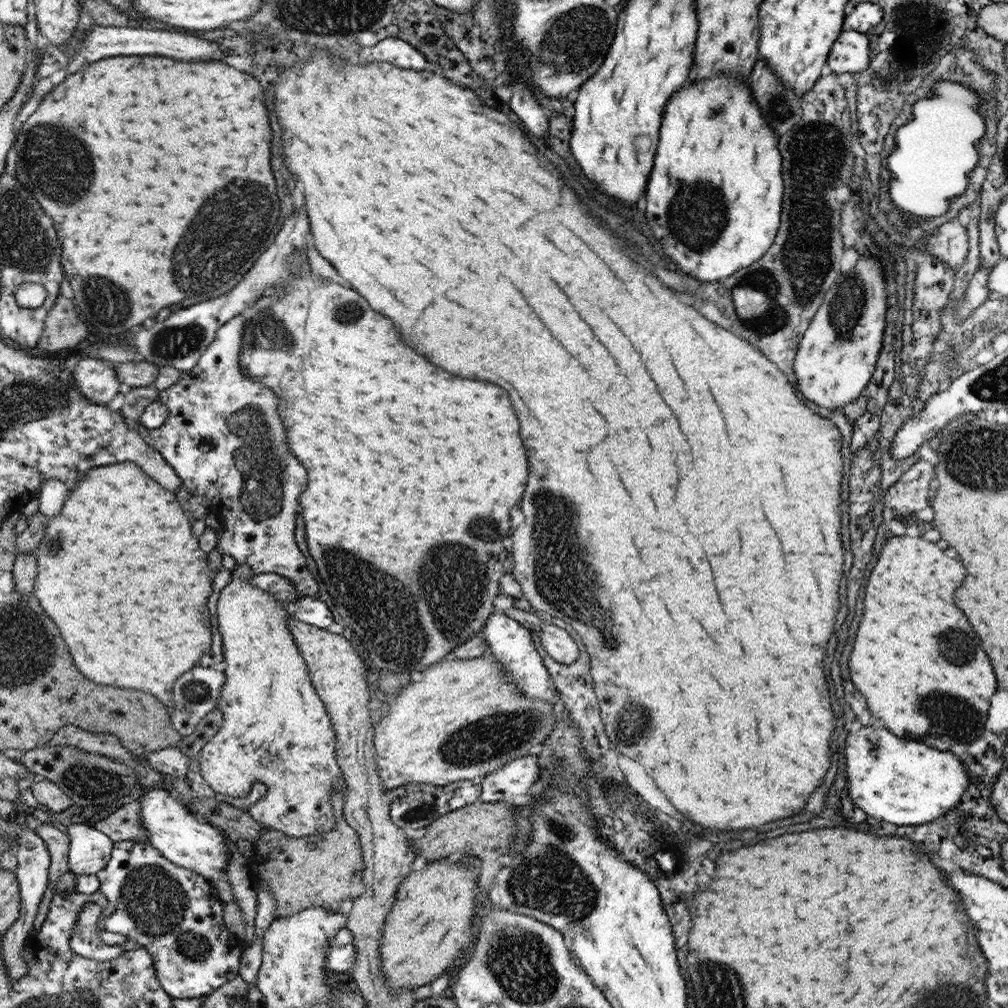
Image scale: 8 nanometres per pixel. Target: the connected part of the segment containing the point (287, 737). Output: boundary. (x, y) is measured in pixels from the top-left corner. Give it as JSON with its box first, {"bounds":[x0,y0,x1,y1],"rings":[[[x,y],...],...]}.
{"bounds":[198,564,348,838],"rings":[[[237,564],[232,571],[233,578],[230,584],[222,589],[220,600],[218,600],[218,628],[223,640],[223,661],[226,662],[225,683],[217,704],[217,708],[223,712],[223,723],[221,729],[202,747],[198,762],[200,774],[203,781],[212,787],[214,792],[224,794],[224,796],[246,798],[250,794],[252,784],[260,782],[267,787],[267,800],[292,800],[292,806],[294,806],[294,800],[298,800],[298,830],[292,830],[292,836],[294,838],[306,838],[306,836],[324,834],[335,827],[335,816],[330,805],[332,792],[340,790],[341,794],[344,795],[348,790],[346,781],[344,781],[344,772],[340,769],[338,762],[338,750],[335,748],[336,737],[332,728],[331,715],[327,712],[326,704],[323,703],[323,699],[312,684],[310,670],[307,668],[307,663],[303,659],[295,637],[288,626],[290,614],[287,611],[286,604],[280,598],[268,595],[264,589],[249,581],[256,575],[250,565]]]}

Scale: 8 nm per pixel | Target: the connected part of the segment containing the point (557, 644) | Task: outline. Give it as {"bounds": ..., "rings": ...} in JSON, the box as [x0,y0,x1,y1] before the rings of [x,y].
{"bounds":[540,623,579,664],"rings":[[[554,623],[542,625],[540,638],[546,652],[556,662],[574,664],[579,657],[576,641],[565,629],[554,625]]]}

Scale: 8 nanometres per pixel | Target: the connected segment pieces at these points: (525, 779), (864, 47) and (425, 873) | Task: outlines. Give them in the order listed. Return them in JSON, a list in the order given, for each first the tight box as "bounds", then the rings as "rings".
[{"bounds":[479,751,540,803],"rings":[[[536,751],[511,760],[479,781],[482,803],[501,802],[505,798],[528,795],[540,777]]]},{"bounds":[827,29,870,74],"rings":[[[844,29],[832,44],[827,63],[836,74],[859,74],[868,68],[870,53],[865,33]]]},{"bounds":[380,859,480,993],"rings":[[[444,859],[437,861],[430,861],[422,870],[411,871],[411,873],[402,881],[402,884],[397,890],[397,895],[394,900],[390,913],[387,914],[387,920],[385,920],[383,937],[381,938],[380,952],[381,952],[381,969],[389,987],[391,993],[395,993],[400,989],[417,989],[420,986],[431,984],[438,978],[448,967],[455,964],[458,956],[465,953],[468,950],[468,946],[472,944],[470,940],[472,934],[470,928],[472,926],[472,918],[474,918],[474,906],[480,906],[476,904],[476,896],[478,896],[478,888],[476,880],[478,872],[470,869],[470,865],[459,864],[459,863],[445,863]]]}]

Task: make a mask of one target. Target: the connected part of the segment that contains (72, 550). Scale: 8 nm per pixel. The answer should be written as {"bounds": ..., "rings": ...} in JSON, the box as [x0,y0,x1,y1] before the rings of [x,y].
{"bounds":[33,461,212,715],"rings":[[[134,461],[91,468],[89,474],[70,488],[74,491],[71,495],[68,493],[62,510],[56,516],[45,517],[47,530],[40,546],[35,550],[40,570],[38,570],[33,588],[34,596],[40,596],[40,600],[44,600],[44,608],[48,608],[48,616],[52,616],[56,624],[60,624],[60,632],[64,632],[64,640],[68,640],[68,648],[72,648],[72,656],[76,656],[76,664],[80,664],[80,672],[84,672],[88,680],[96,680],[96,684],[134,688],[134,690],[153,694],[163,706],[169,709],[169,714],[173,715],[175,682],[185,672],[197,666],[196,662],[210,650],[212,644],[210,616],[208,616],[208,606],[206,606],[208,596],[212,594],[208,556],[204,550],[200,550],[198,538],[192,534],[186,512],[182,510],[180,504],[176,504],[176,496],[154,477],[148,476],[144,468]]]}

